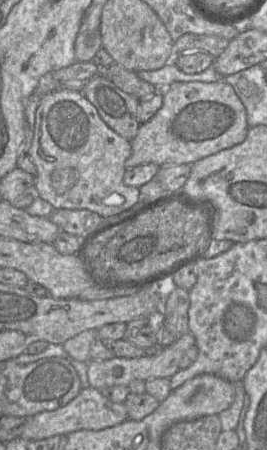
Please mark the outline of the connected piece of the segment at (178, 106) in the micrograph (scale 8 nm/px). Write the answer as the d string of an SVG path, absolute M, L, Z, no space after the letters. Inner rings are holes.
M223 81L217 82L173 82L160 90L163 103L156 114L145 123L140 124L136 136L130 141L131 155L125 161L125 167L133 168L142 164L154 163L161 166L190 164L242 143L249 129L246 109L236 95L233 87Z

